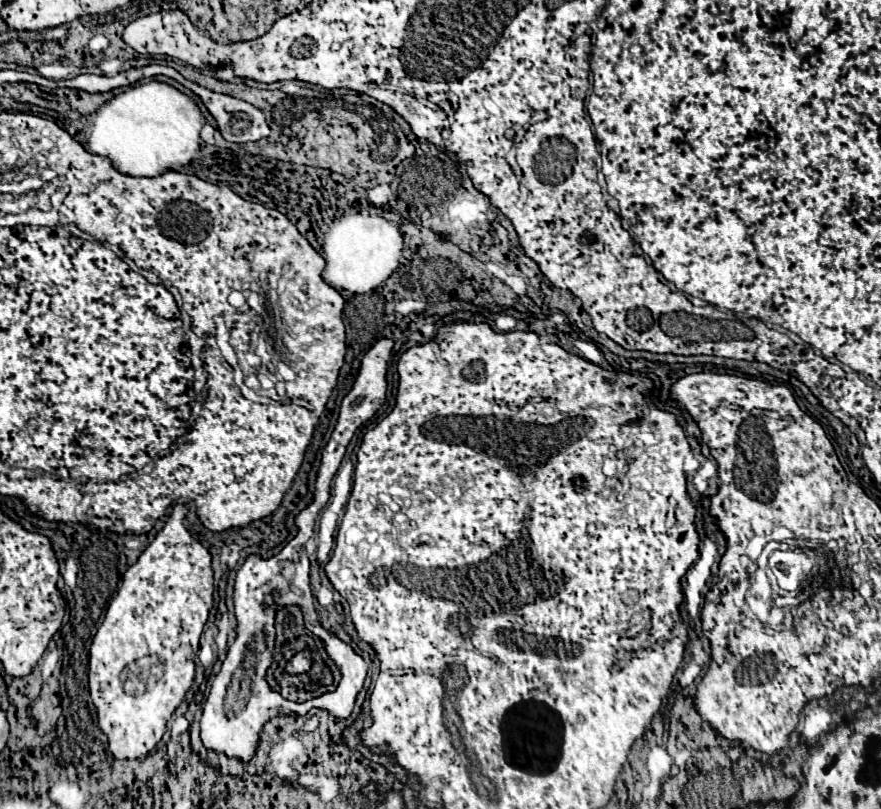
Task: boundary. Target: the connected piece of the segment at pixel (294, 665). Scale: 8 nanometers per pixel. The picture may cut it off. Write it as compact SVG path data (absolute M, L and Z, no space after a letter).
M299 652L299 654L295 654L295 656L289 660L287 672L289 672L289 674L301 674L301 672L307 672L309 666L311 666L311 656L309 656L309 652Z

